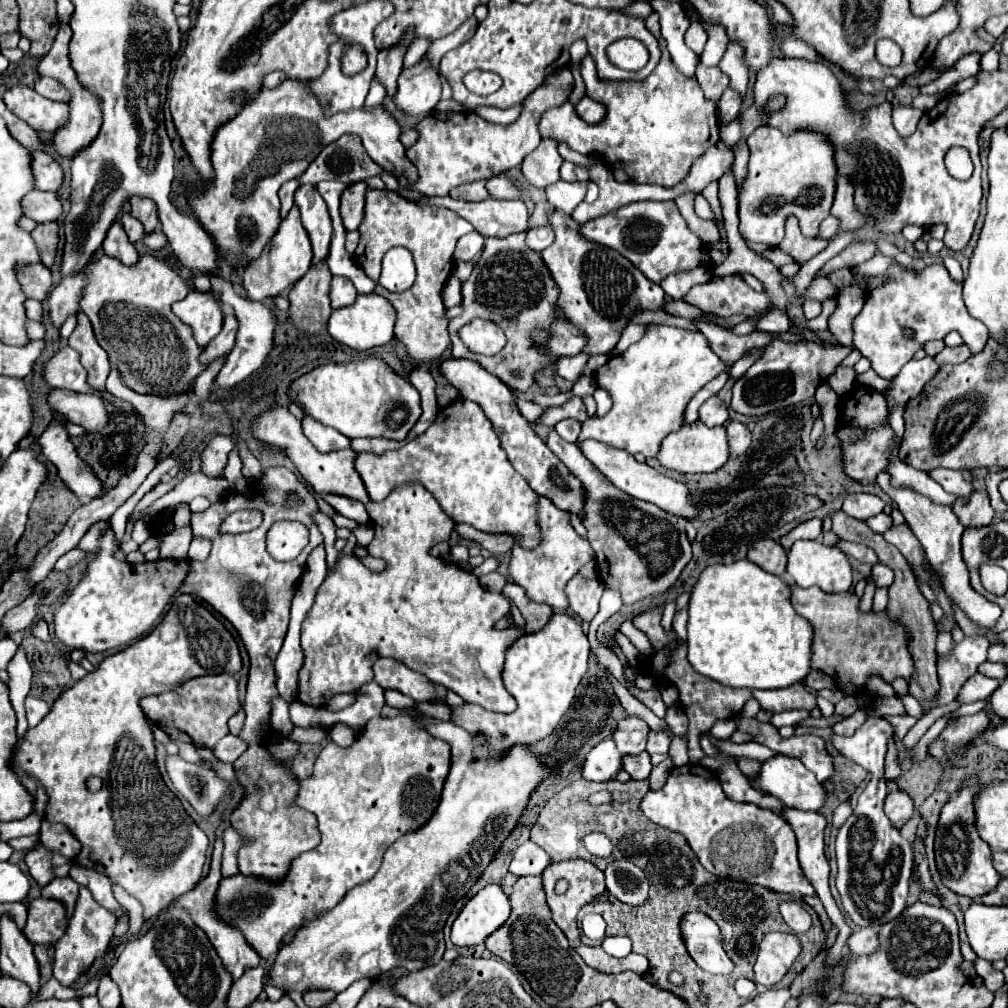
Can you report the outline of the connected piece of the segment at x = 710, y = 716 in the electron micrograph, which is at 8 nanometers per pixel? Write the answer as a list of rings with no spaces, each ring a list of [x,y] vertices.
[[[682,645],[674,655],[672,655],[672,661],[670,661],[670,667],[666,669],[666,675],[670,679],[672,685],[678,687],[678,693],[680,693],[680,705],[688,717],[688,756],[689,761],[692,764],[699,764],[705,757],[704,752],[699,744],[700,731],[706,731],[710,729],[718,719],[724,719],[724,717],[736,717],[744,703],[748,699],[752,699],[752,691],[750,689],[732,689],[732,687],[724,687],[708,677],[702,677],[700,673],[696,673],[692,669],[692,665],[688,663],[686,659],[686,647]]]

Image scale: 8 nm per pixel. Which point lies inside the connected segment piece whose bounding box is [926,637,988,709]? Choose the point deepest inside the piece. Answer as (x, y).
(962, 662)

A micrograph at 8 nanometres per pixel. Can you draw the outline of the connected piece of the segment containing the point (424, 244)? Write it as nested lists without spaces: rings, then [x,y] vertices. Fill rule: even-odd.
[[[368,189],[366,191],[366,205],[364,205],[364,219],[358,227],[360,243],[354,253],[354,261],[364,269],[364,273],[378,281],[380,277],[380,261],[382,255],[390,247],[406,247],[414,255],[416,263],[416,281],[410,289],[402,293],[394,293],[384,289],[382,285],[376,287],[376,293],[386,297],[392,307],[396,309],[396,325],[394,325],[394,337],[406,345],[408,357],[414,361],[414,369],[410,371],[408,379],[418,389],[422,397],[422,415],[418,423],[412,427],[404,443],[416,439],[422,435],[432,421],[436,419],[438,405],[436,405],[436,383],[432,377],[432,365],[442,357],[442,353],[450,347],[448,339],[448,319],[446,319],[446,307],[442,303],[442,287],[446,279],[452,273],[452,253],[456,247],[456,241],[470,233],[474,227],[456,215],[450,209],[436,207],[436,205],[416,205],[400,197],[396,191],[390,189]],[[426,417],[426,419],[424,419]]]

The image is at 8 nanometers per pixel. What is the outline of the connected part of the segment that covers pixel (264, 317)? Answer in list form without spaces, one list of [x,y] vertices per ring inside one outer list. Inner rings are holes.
[[[212,277],[210,281],[212,281],[212,289],[216,293],[220,293],[220,301],[230,303],[234,307],[234,315],[238,319],[238,333],[236,333],[234,349],[228,353],[224,367],[220,369],[220,373],[214,379],[214,391],[226,391],[226,389],[232,389],[234,385],[238,385],[240,381],[244,381],[246,377],[250,377],[256,369],[260,369],[260,365],[264,363],[264,357],[272,349],[272,333],[274,333],[274,325],[276,325],[276,319],[272,313],[274,301],[272,299],[248,301],[248,299],[242,299],[240,295],[236,295],[236,291],[232,289],[232,283],[228,279]]]

